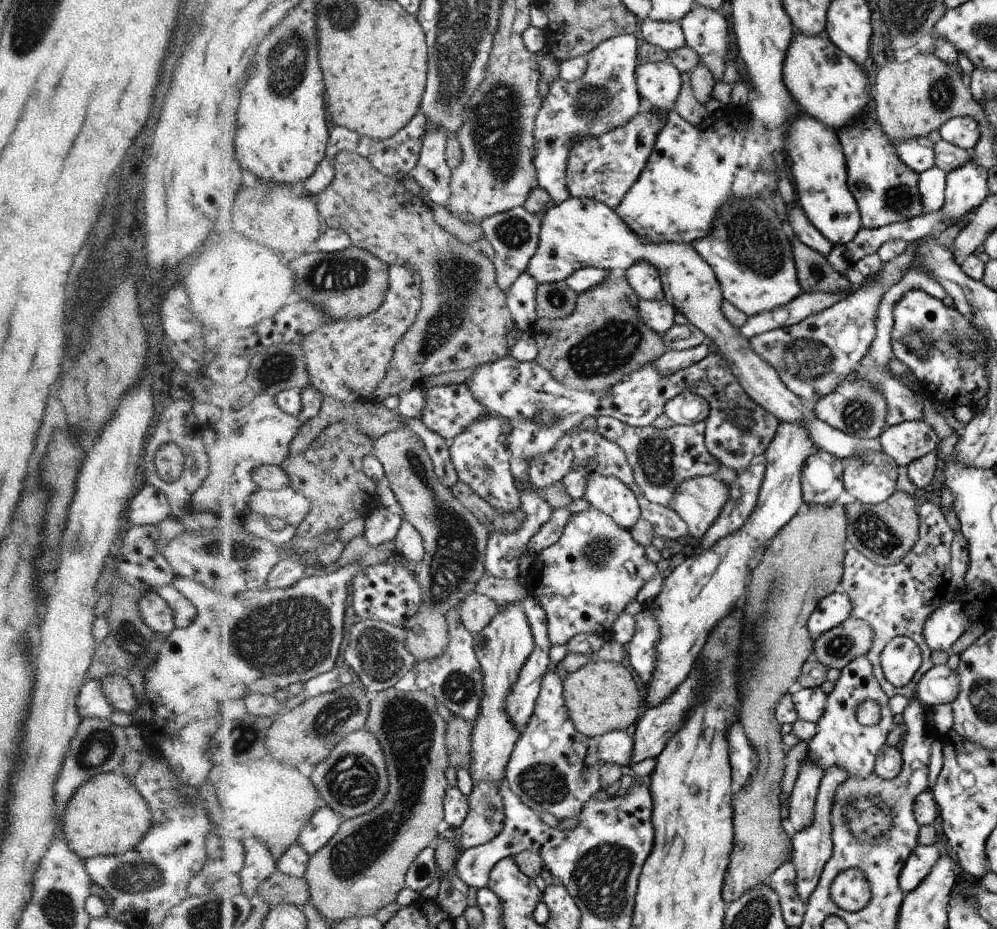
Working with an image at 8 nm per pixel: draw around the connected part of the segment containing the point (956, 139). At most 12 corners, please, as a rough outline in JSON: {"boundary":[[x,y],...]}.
{"boundary":[[953,117],[941,127],[944,141],[973,152],[981,141],[978,122]]}

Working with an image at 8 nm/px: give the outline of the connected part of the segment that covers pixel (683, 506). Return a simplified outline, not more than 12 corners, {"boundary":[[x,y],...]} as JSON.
{"boundary":[[707,475],[682,482],[670,508],[704,538],[730,498]]}

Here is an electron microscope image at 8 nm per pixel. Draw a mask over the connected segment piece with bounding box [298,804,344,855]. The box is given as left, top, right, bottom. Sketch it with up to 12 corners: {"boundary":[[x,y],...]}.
{"boundary":[[325,804],[298,844],[314,855],[332,842],[344,820]]}

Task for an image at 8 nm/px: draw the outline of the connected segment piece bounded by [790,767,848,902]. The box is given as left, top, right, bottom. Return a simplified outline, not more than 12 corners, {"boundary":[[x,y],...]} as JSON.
{"boundary":[[822,776],[809,828],[790,839],[796,889],[809,900],[833,856],[831,814],[847,778]]}

